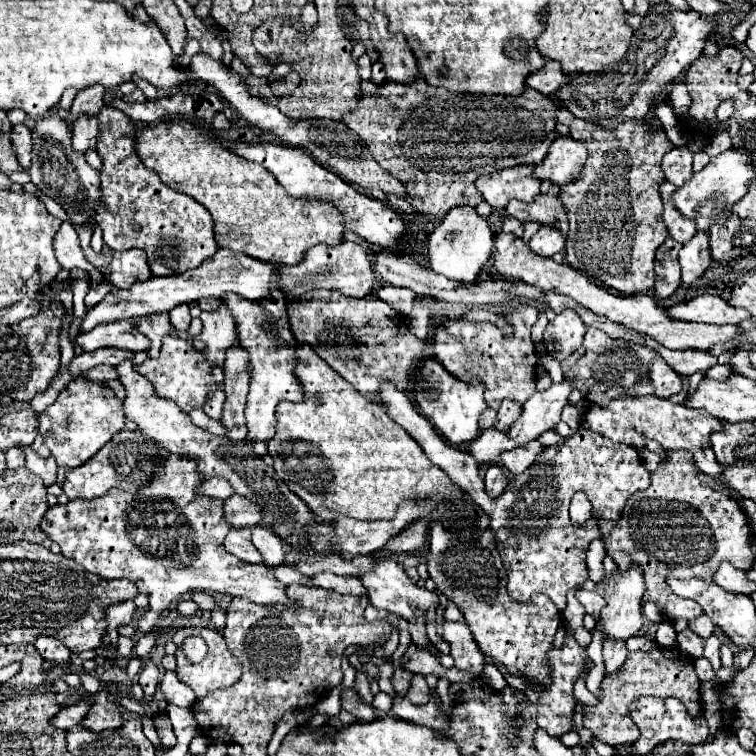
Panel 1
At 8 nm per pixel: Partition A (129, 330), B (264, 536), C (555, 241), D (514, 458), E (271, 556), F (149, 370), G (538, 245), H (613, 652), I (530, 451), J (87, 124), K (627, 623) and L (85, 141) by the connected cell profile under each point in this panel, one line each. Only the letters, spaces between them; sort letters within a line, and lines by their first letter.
A
B E
C G
D I
F
H
J L
K

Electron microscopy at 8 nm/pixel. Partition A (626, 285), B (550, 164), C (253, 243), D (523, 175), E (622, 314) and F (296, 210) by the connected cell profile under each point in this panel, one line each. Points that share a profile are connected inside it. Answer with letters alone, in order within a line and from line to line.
A
B
C F
D
E

